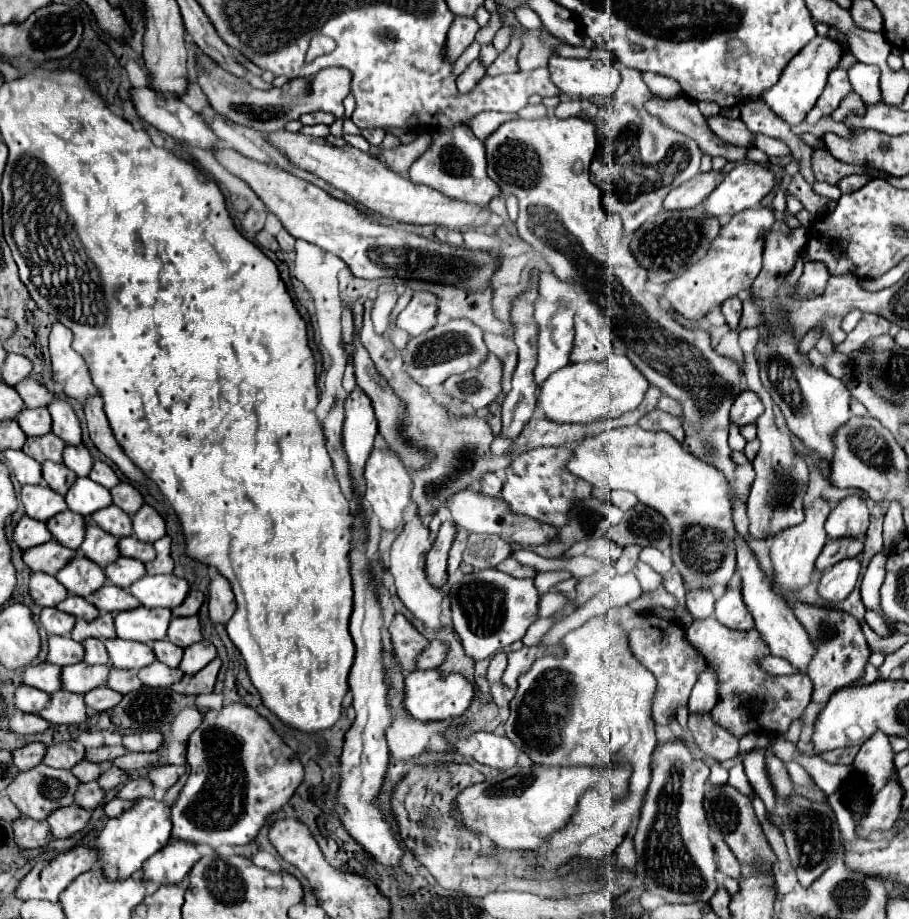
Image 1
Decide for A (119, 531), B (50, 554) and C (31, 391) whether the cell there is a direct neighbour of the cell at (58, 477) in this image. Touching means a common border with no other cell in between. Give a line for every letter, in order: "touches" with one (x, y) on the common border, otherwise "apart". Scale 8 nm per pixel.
A: apart
B: apart
C: apart

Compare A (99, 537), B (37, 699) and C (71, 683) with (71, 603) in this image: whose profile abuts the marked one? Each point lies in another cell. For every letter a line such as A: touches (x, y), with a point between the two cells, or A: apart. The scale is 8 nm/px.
A: apart
B: apart
C: apart

